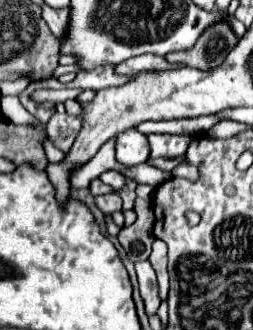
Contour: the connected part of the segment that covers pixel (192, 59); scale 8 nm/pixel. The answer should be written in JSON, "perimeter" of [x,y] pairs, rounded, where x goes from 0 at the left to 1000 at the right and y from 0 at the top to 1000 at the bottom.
{"perimeter":[[[850,73],[802,97],[755,158],[676,158],[652,176],[668,194],[723,194],[818,218],[866,200],[929,133],[937,109],[913,97],[913,85],[889,73]]]}

